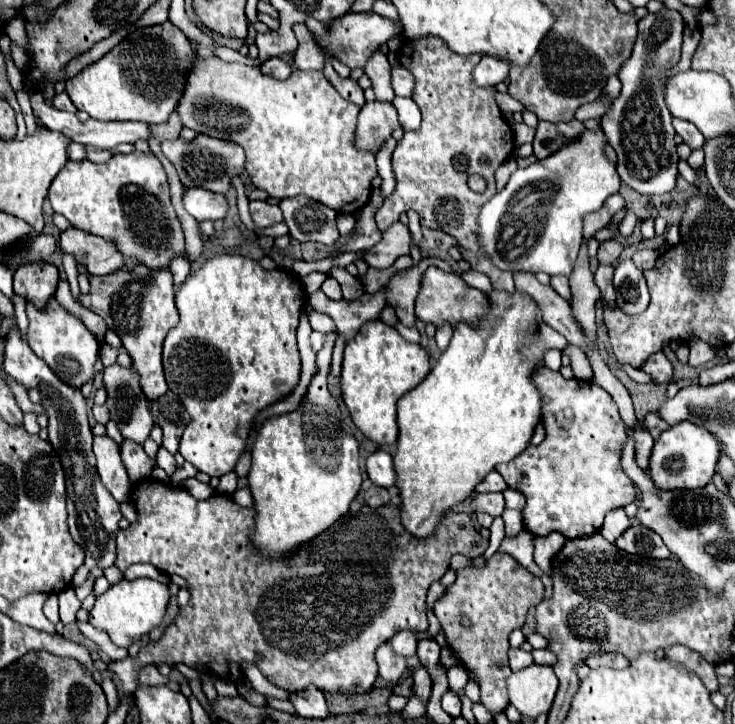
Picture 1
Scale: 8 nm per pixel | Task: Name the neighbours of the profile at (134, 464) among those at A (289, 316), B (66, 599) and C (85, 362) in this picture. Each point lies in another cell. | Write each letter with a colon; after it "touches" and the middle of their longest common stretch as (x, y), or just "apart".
A: apart
B: apart
C: apart

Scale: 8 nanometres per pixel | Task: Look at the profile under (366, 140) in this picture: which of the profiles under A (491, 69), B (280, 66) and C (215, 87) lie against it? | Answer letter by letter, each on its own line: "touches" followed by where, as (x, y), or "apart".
A: apart
B: apart
C: touches (355, 136)

